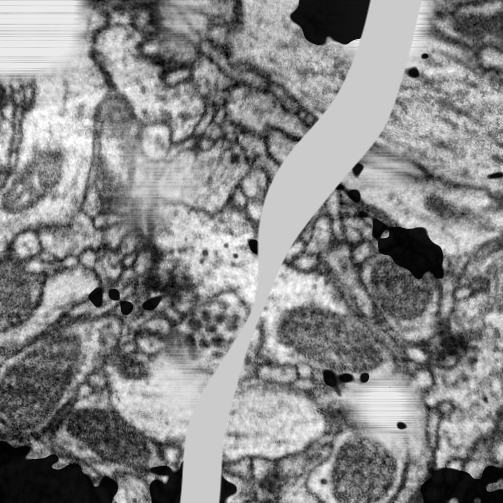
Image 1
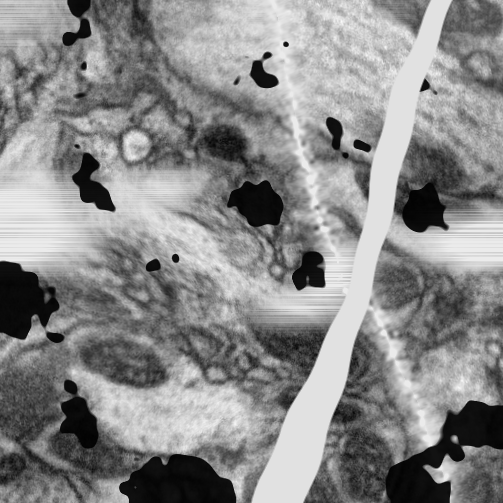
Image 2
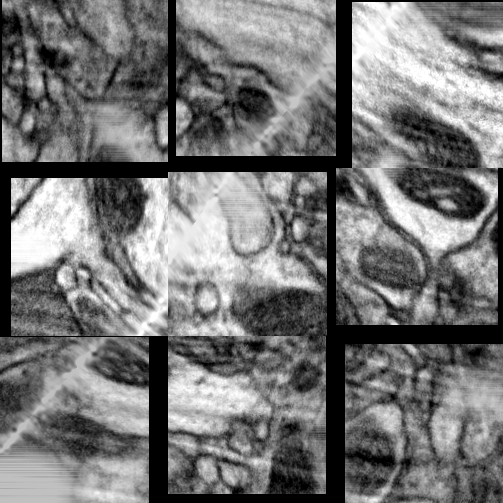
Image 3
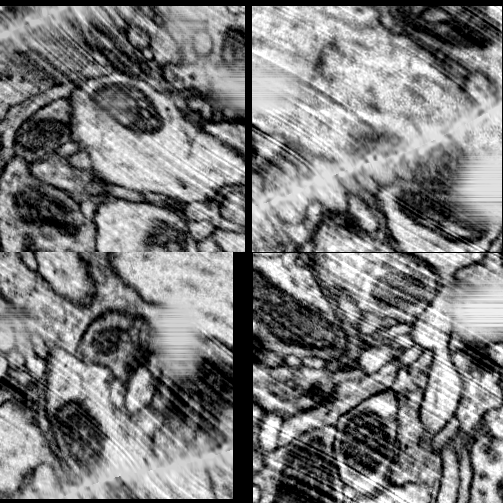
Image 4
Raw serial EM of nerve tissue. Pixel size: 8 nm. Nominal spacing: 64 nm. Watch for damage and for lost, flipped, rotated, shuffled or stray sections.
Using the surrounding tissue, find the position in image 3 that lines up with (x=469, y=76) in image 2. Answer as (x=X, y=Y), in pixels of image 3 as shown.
(x=487, y=70)

